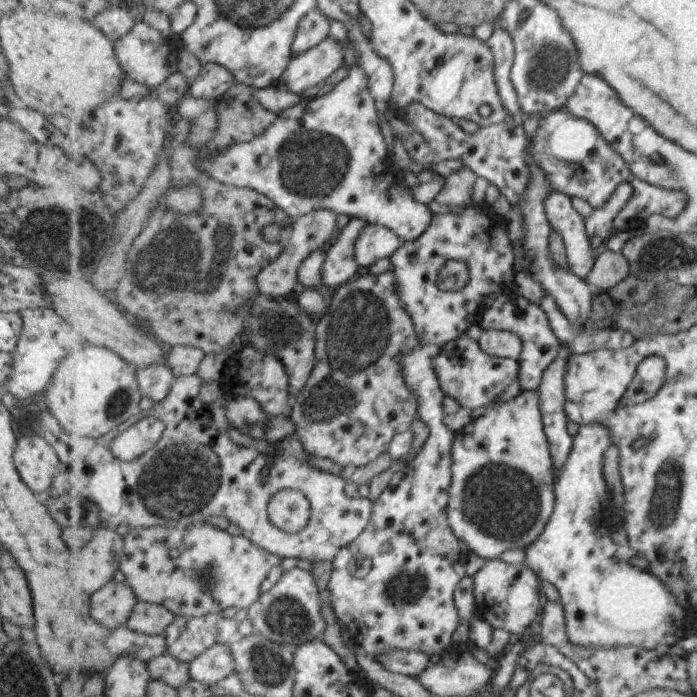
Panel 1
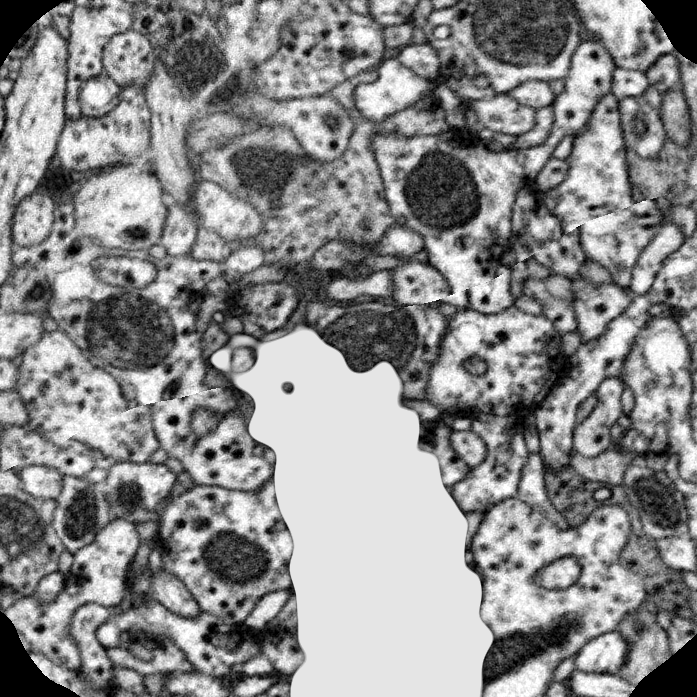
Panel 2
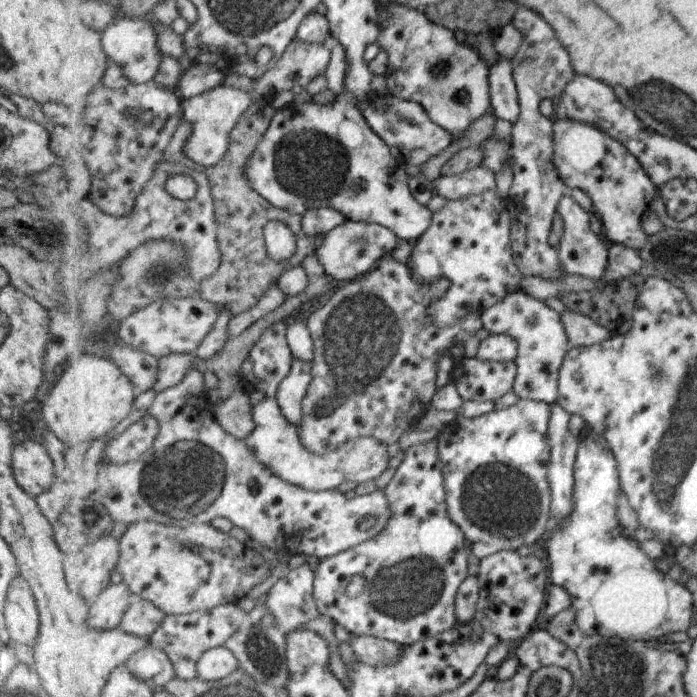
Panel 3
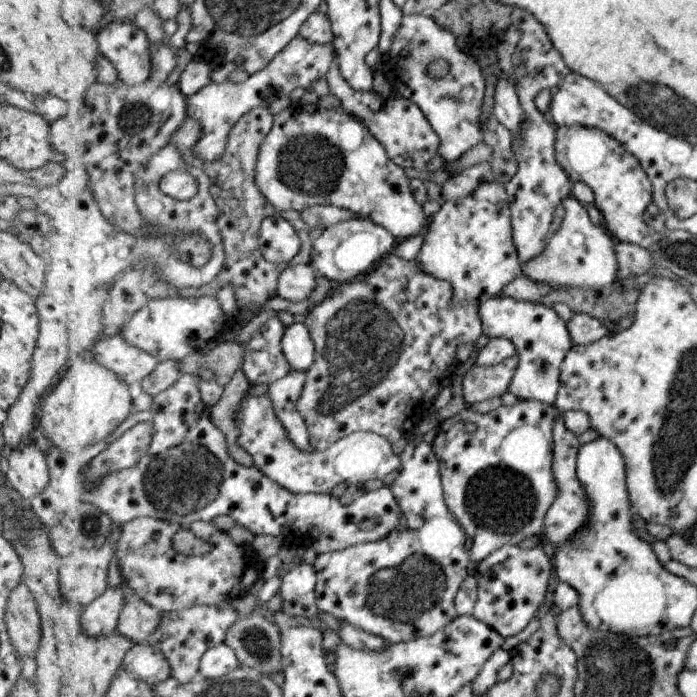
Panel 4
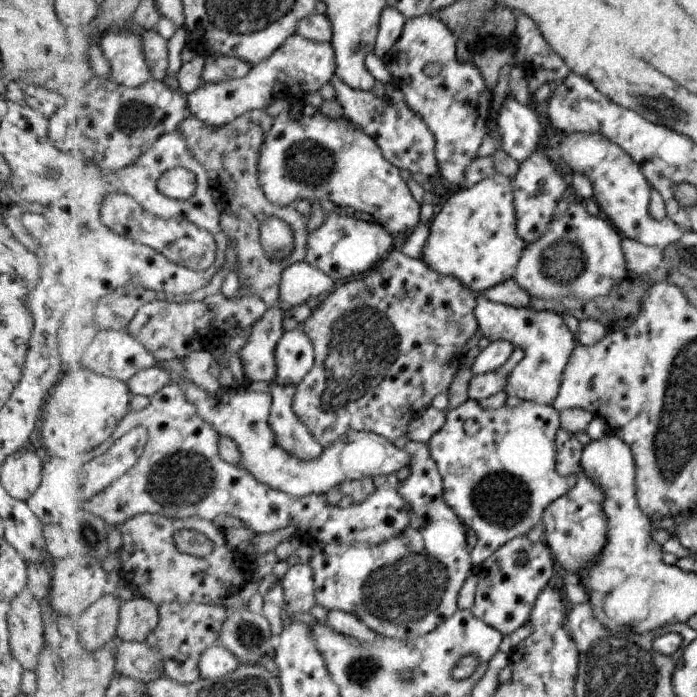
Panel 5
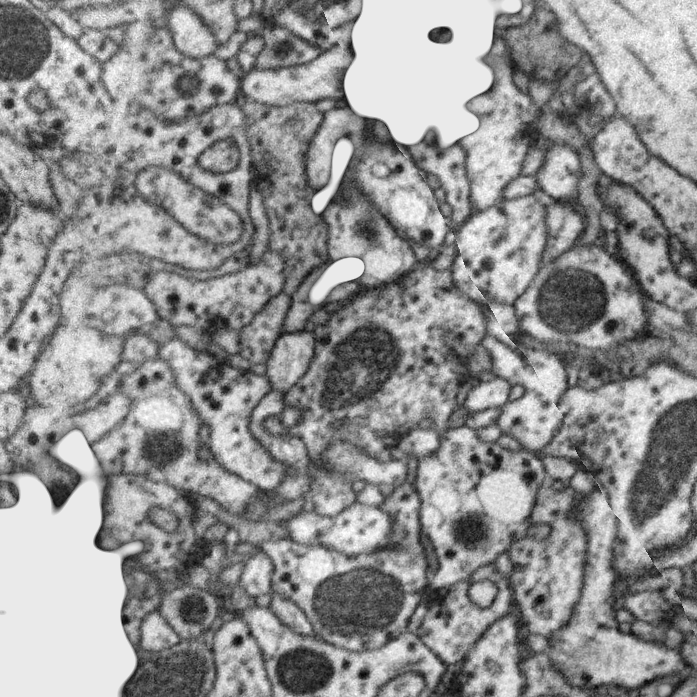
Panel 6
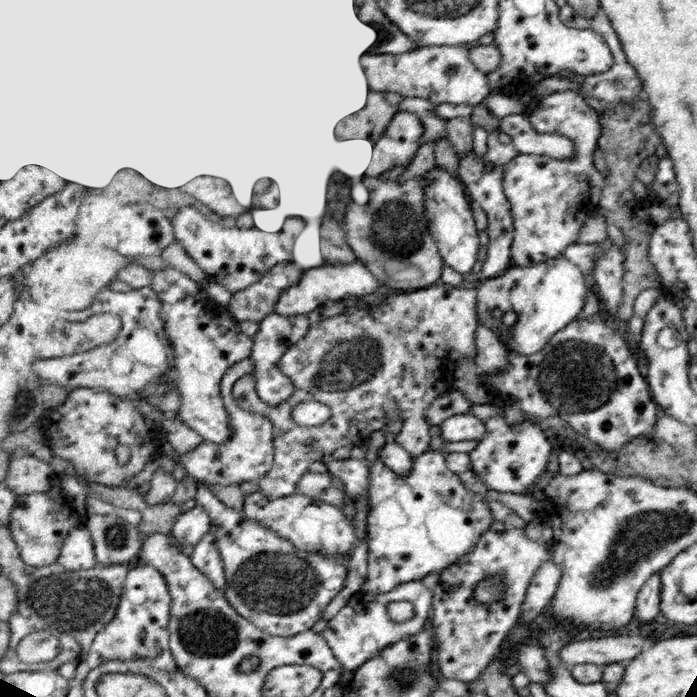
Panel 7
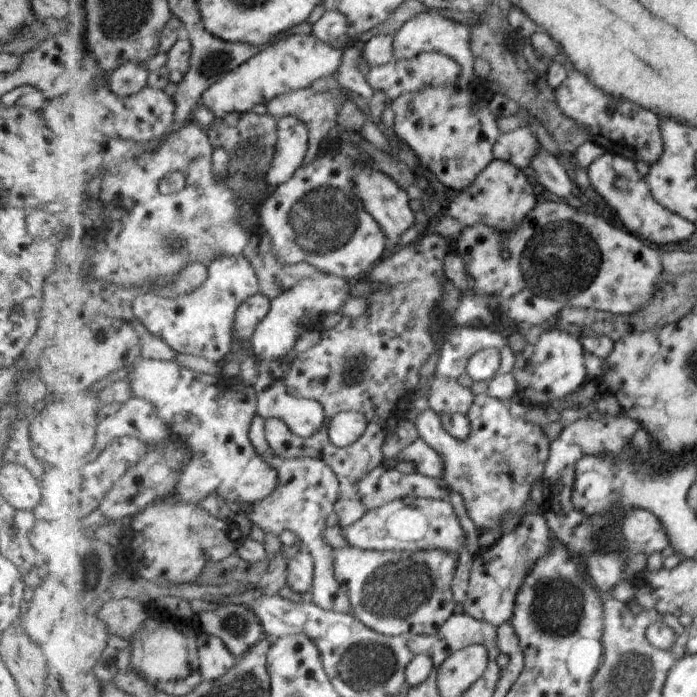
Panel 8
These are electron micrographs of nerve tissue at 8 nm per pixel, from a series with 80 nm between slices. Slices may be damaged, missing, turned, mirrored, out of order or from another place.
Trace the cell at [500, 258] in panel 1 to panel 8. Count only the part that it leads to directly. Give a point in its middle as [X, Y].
[503, 197]

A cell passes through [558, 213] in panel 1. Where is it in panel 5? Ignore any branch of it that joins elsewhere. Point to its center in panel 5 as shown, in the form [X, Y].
[582, 255]

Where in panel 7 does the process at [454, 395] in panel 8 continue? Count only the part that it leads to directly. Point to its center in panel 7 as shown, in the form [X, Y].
[370, 368]

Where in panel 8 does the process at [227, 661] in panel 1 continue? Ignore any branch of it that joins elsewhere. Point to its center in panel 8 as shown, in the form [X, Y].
[216, 661]

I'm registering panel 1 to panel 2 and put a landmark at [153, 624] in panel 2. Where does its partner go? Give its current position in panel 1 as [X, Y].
[393, 691]

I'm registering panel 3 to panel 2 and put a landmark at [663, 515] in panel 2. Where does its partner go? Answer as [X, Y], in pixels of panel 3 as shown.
[688, 261]

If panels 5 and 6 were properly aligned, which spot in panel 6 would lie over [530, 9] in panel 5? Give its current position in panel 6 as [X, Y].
[591, 47]

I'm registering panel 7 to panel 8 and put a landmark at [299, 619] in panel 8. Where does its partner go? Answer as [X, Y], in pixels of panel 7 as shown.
[172, 559]

